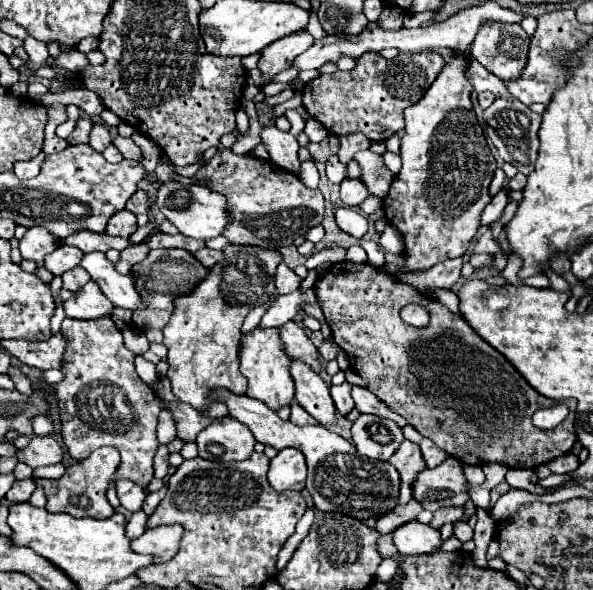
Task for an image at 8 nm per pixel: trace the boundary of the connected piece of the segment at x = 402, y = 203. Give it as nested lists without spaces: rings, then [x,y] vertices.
[[[453,50],[453,60],[445,64],[441,74],[435,78],[427,94],[413,106],[403,110],[405,116],[405,134],[401,138],[401,160],[403,168],[393,178],[389,194],[383,200],[383,210],[387,222],[401,230],[405,240],[405,266],[407,270],[429,270],[431,266],[445,262],[449,258],[459,258],[467,252],[471,238],[479,230],[479,216],[483,208],[491,202],[489,182],[495,172],[495,158],[487,148],[485,136],[473,112],[471,92],[473,86],[467,78],[469,52]]]

